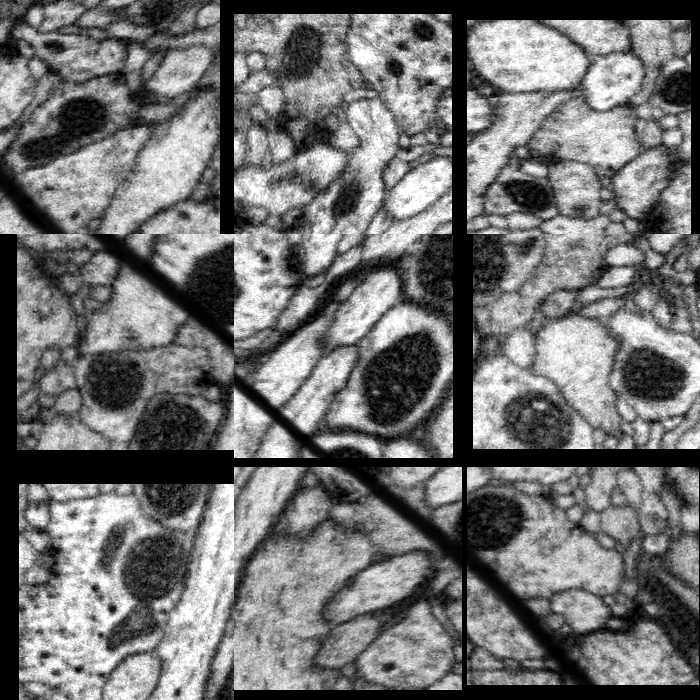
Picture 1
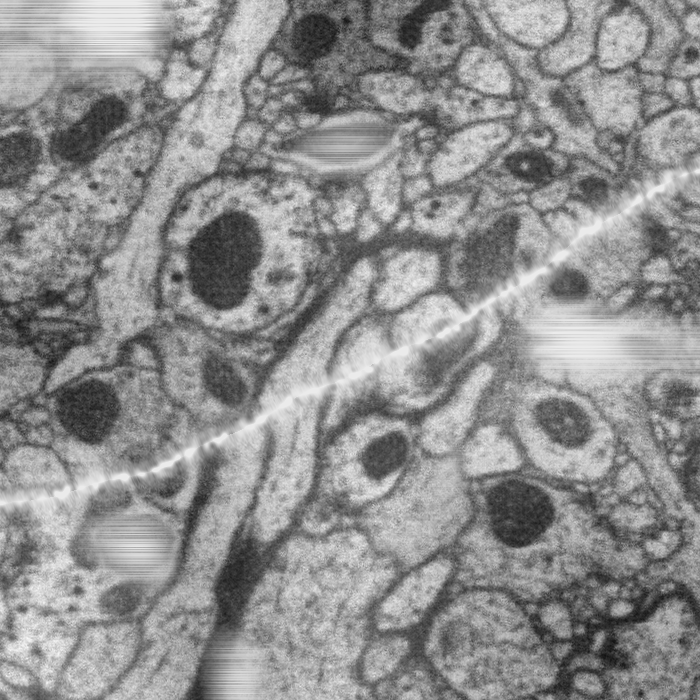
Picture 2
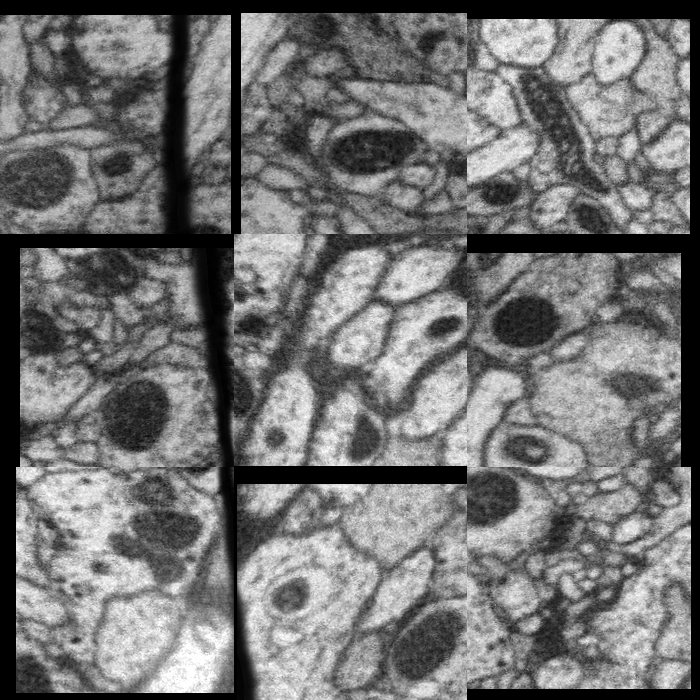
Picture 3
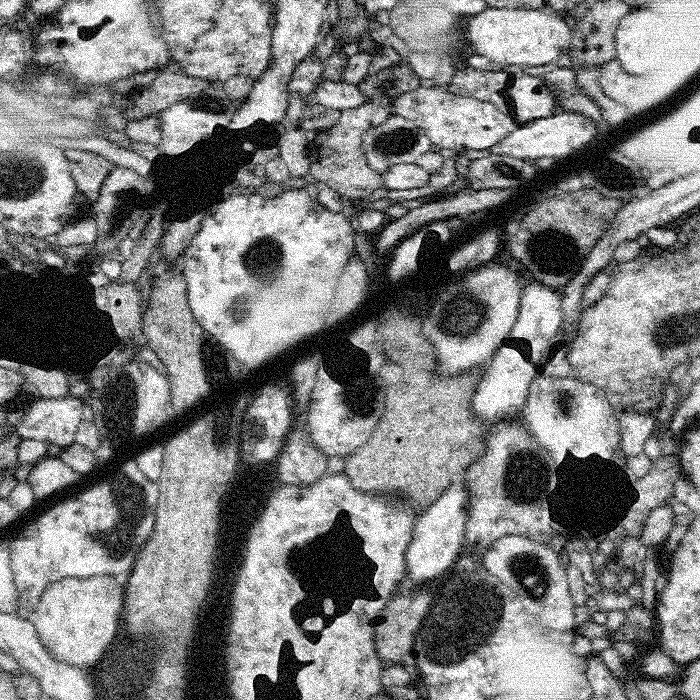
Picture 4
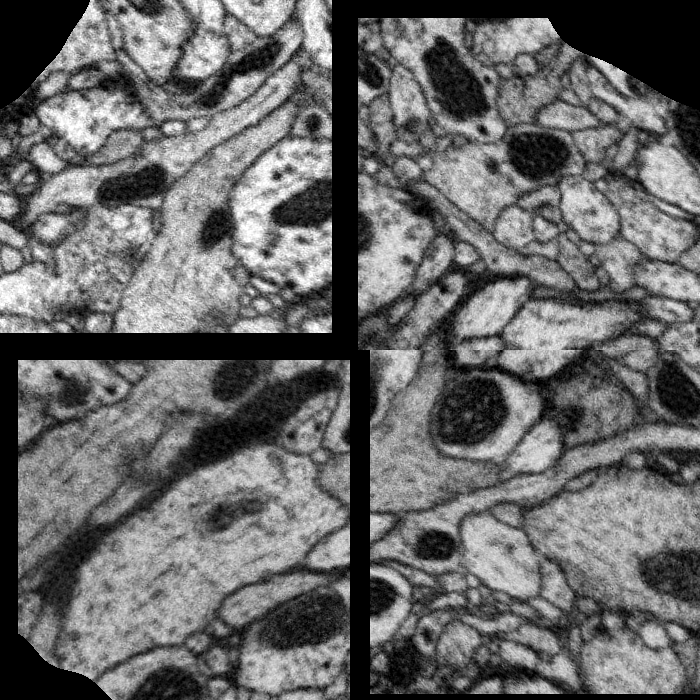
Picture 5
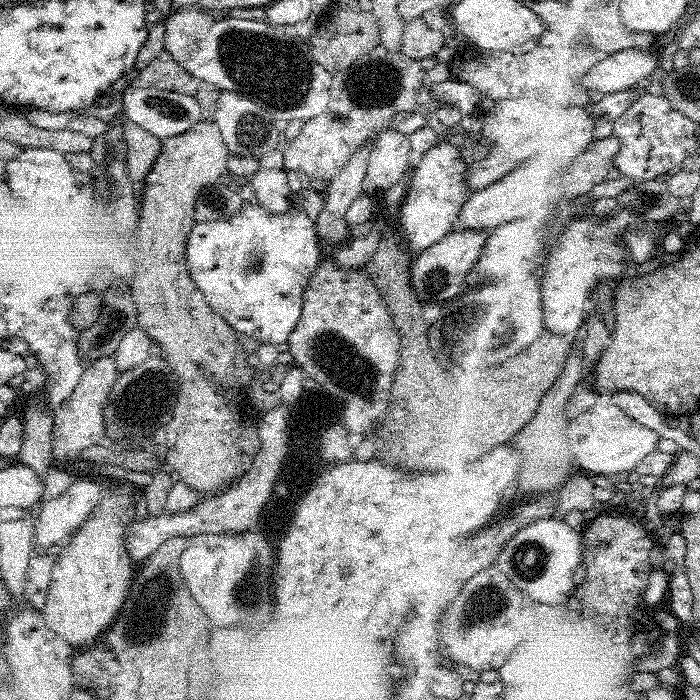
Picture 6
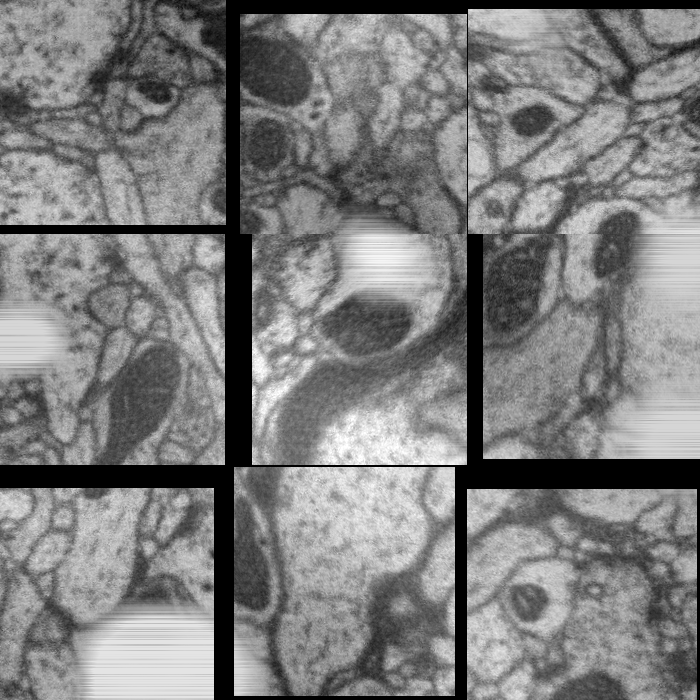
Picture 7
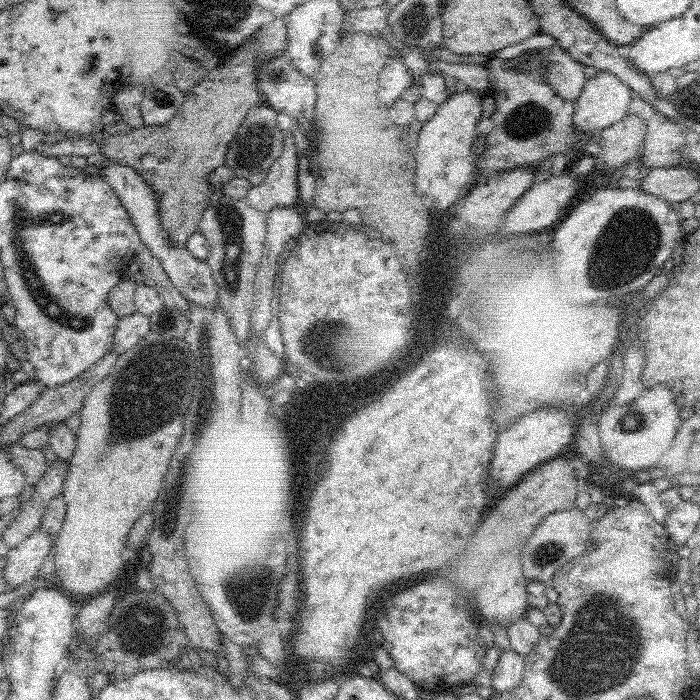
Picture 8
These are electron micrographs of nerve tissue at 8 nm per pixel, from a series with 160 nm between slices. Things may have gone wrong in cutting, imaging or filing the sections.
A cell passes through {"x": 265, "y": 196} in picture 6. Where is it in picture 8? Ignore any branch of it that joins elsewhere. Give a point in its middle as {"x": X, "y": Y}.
{"x": 283, "y": 222}

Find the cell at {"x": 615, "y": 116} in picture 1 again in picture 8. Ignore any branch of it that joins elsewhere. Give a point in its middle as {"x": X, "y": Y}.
{"x": 599, "y": 7}

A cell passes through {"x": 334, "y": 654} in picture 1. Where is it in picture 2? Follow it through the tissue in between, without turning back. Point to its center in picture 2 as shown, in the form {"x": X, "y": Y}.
{"x": 384, "y": 657}

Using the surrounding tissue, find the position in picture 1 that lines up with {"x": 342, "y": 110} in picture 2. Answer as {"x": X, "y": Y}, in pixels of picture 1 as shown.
{"x": 329, "y": 130}

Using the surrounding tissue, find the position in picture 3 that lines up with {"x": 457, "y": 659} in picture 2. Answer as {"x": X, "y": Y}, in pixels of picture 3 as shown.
{"x": 420, "y": 673}

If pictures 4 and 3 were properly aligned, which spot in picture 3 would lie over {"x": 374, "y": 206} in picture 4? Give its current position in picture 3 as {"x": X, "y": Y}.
{"x": 341, "y": 214}

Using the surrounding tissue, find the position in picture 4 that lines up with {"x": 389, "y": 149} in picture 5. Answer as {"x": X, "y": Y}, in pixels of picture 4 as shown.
{"x": 259, "y": 172}

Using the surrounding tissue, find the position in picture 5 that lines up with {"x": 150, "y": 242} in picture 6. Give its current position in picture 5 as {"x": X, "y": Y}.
{"x": 239, "y": 141}

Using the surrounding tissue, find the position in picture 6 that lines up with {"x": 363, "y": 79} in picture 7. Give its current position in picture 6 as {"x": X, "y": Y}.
{"x": 358, "y": 91}

